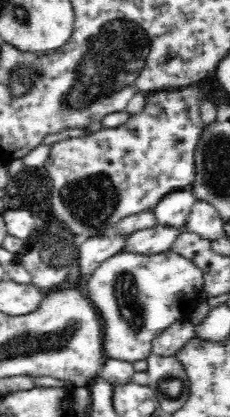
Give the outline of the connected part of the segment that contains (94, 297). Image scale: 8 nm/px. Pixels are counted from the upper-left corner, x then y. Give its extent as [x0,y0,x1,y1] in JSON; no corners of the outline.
[86,251,203,362]

